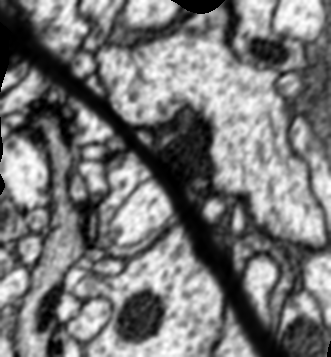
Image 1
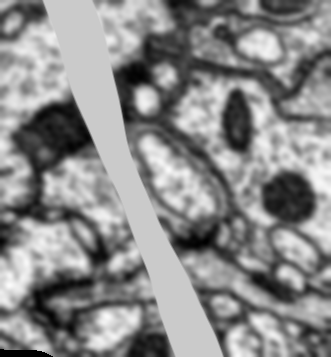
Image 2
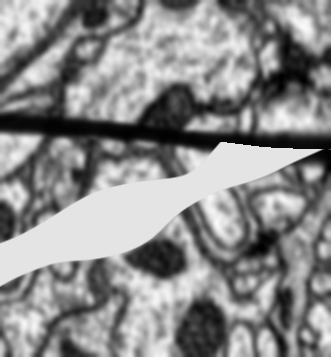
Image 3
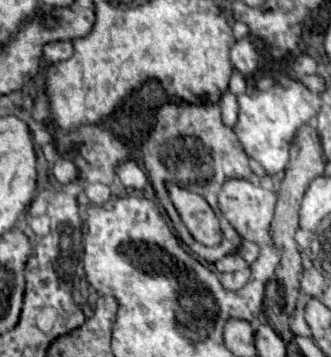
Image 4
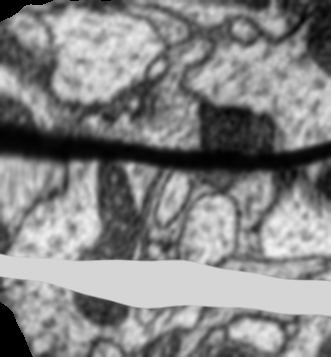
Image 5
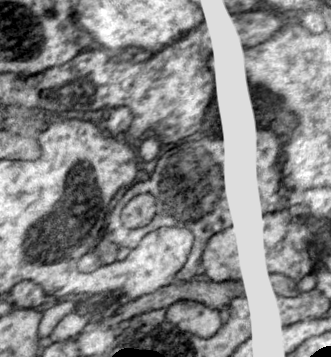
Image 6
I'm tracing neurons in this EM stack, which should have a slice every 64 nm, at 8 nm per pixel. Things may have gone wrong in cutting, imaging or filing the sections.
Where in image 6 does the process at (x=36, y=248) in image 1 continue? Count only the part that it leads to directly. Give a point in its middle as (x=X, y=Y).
(x=95, y=342)

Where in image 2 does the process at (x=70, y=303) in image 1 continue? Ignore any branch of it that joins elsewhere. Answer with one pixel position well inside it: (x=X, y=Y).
(x=288, y=274)

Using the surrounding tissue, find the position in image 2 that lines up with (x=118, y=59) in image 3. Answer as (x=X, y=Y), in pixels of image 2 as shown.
(x=11, y=65)

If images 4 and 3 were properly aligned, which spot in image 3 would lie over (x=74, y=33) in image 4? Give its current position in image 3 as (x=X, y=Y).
(x=110, y=27)

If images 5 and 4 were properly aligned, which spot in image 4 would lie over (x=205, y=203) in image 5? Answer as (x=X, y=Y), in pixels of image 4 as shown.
(x=225, y=199)

